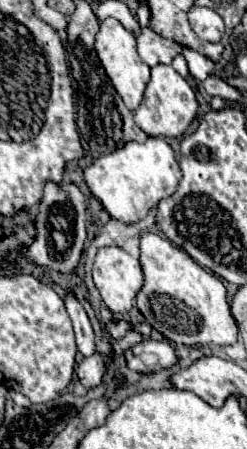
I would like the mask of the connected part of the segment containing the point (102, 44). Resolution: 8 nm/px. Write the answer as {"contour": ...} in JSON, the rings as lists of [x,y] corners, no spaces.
{"contour":[[[106,18],[104,22],[100,22],[100,32],[96,34],[96,52],[98,58],[108,74],[108,78],[112,80],[116,92],[122,96],[124,104],[134,110],[138,108],[138,104],[142,102],[142,94],[144,88],[150,80],[150,68],[140,60],[138,52],[136,52],[136,38],[130,30],[126,30],[118,20],[114,18]]]}

